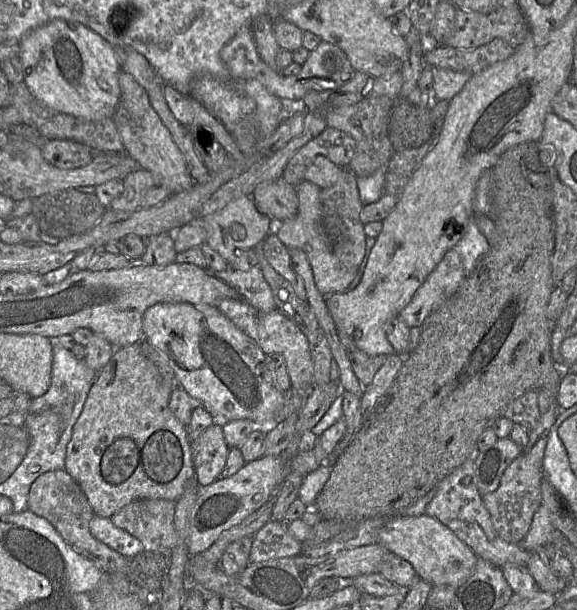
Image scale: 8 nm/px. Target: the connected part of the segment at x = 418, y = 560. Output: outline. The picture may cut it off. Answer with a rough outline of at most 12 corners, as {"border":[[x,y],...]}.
{"border":[[427,514],[389,518],[378,542],[433,587],[478,559]]}

